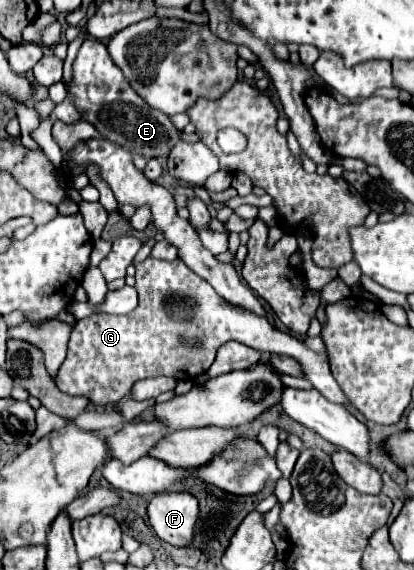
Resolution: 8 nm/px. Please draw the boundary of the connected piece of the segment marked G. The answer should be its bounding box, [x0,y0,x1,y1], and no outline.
[57,258,349,406]

